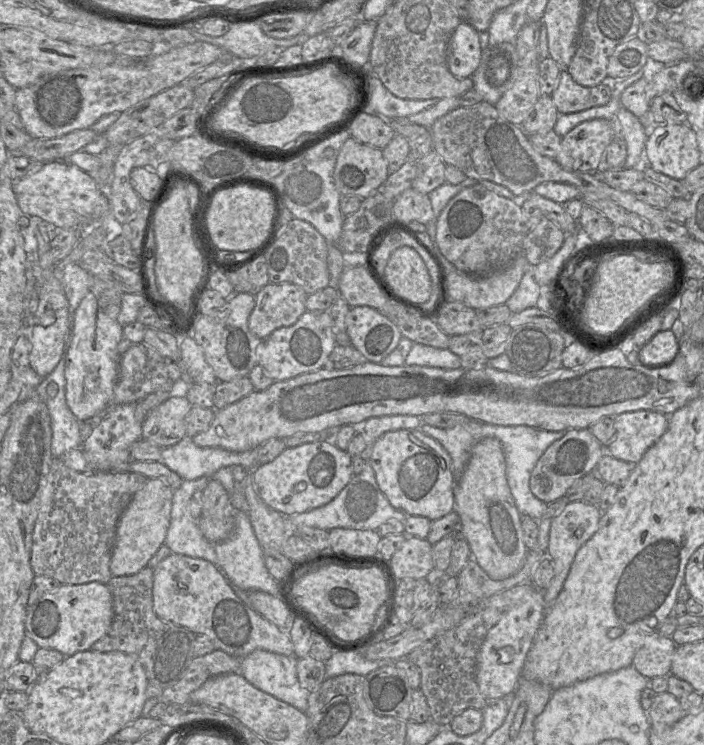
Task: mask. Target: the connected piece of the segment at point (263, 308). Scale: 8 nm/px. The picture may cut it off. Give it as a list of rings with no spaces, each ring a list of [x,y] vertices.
[[[293,283],[267,284],[255,295],[249,330],[258,338],[266,339],[276,329],[292,326],[306,312],[307,297]]]

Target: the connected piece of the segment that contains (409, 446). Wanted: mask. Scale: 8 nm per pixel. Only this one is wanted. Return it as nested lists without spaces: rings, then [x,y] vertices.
[[[401,429],[383,434],[375,442],[370,464],[374,470],[376,482],[390,504],[408,516],[426,517],[432,522],[455,510],[452,459],[444,447],[434,438],[418,429]]]

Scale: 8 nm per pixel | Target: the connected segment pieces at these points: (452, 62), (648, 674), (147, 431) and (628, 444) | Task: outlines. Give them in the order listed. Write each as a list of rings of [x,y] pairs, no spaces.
[[[462,20],[448,45],[448,69],[458,79],[472,77],[480,64],[482,51],[479,32]]]
[[[653,634],[647,637],[634,655],[632,666],[647,679],[671,674],[677,645],[672,637]]]
[[[185,396],[168,398],[142,422],[141,438],[161,448],[177,444],[186,436],[185,418],[191,407]]]
[[[650,410],[624,412],[614,417],[615,435],[608,450],[616,459],[637,464],[666,432],[669,416]]]

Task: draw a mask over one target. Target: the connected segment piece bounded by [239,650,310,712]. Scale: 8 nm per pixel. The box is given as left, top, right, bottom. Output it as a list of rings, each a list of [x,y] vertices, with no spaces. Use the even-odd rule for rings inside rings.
[[[255,650],[241,658],[239,673],[259,690],[305,712],[310,692],[298,681],[296,662],[297,658],[294,655],[285,656],[266,650]]]

